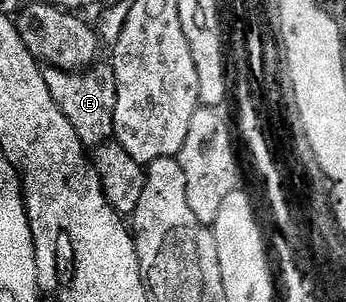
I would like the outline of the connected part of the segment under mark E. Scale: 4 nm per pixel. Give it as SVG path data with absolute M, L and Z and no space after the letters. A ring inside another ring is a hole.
M98 61L85 73L75 73L54 66L47 66L42 76L56 101L56 105L68 117L76 137L80 137L83 147L93 149L101 143L114 139L114 114L116 113L116 77L109 62ZM87 74L87 75L84 75Z

